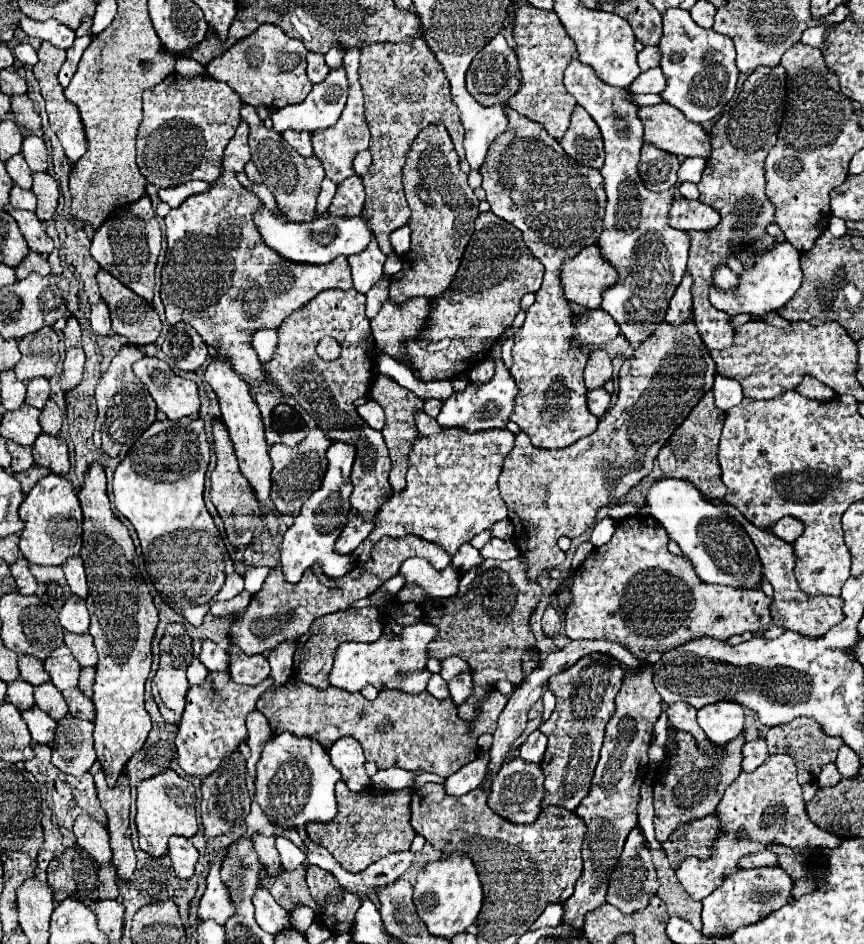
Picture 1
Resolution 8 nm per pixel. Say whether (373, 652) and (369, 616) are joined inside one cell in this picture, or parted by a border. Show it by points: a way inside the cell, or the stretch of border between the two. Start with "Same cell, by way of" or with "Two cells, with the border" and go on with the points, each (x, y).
Two cells, with the border (329, 686), (328, 677), (333, 667), (336, 651), (340, 645), (347, 642), (374, 643), (384, 633)

